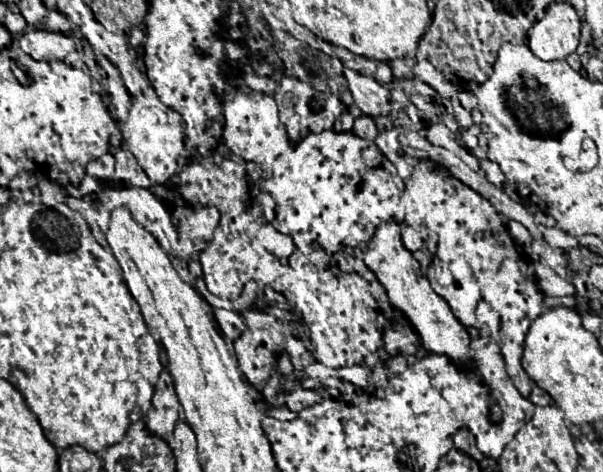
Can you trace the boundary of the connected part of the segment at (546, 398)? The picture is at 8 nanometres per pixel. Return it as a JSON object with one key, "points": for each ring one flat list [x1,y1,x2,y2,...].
{"points":[[534,387,532,395,530,395,530,401,532,401,534,405,540,405,540,407,544,407,544,405,552,405,552,403,554,403,552,397,550,397,544,389,540,389,540,387]]}

